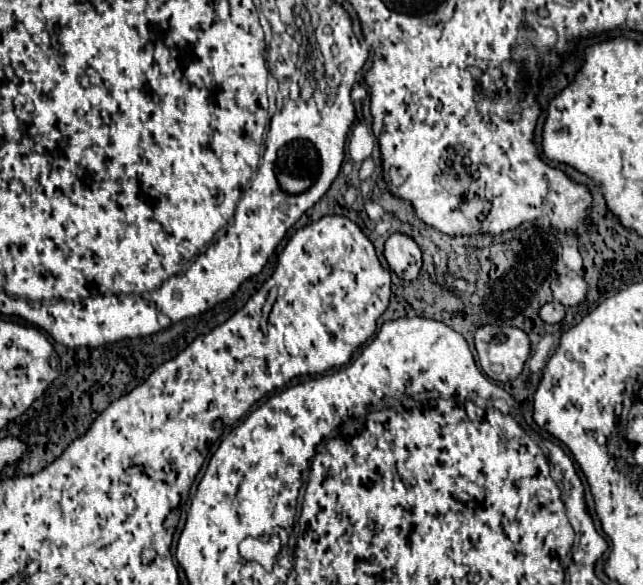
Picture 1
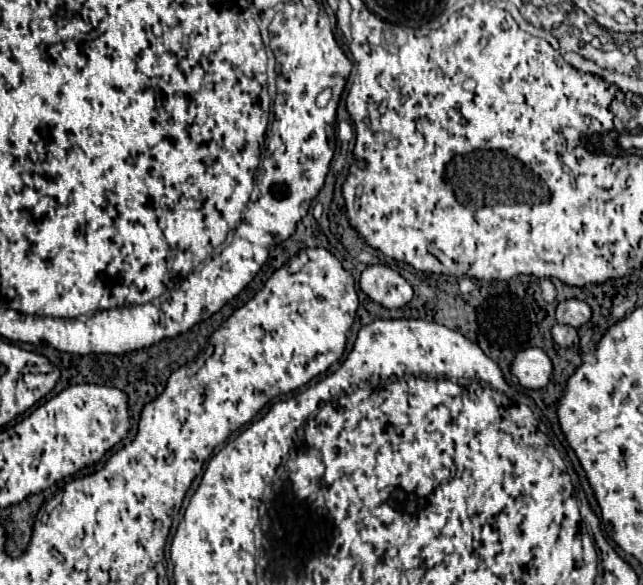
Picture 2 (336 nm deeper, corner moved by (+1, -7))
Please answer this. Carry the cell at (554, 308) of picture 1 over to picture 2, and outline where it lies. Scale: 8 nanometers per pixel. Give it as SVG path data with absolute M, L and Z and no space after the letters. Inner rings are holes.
M556 324L556 326L552 328L552 338L554 338L554 342L556 342L556 344L560 344L560 346L568 348L568 346L572 346L572 344L574 344L576 328L566 326L566 324Z

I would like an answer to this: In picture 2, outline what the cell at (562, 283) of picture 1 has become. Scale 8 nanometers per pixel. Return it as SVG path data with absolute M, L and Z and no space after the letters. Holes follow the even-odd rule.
M570 298L570 300L564 300L556 306L556 320L560 324L568 324L568 326L582 326L590 320L592 312L590 312L590 306L582 300L576 300L576 298Z

